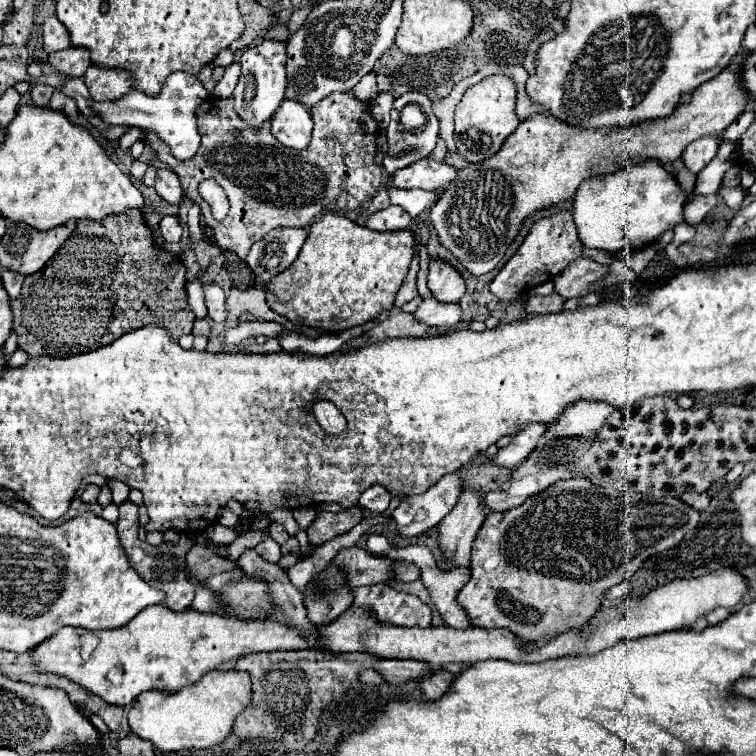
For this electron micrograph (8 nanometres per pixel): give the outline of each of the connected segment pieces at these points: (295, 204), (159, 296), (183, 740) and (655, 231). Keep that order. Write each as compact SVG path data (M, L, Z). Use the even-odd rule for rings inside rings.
M336 92L328 98L324 98L316 106L314 132L312 132L310 146L306 150L290 150L290 148L282 146L270 134L270 124L264 124L258 130L246 130L246 126L244 126L244 130L242 130L242 120L236 116L236 112L232 108L232 98L208 96L196 108L196 118L198 118L198 132L200 132L202 142L200 142L198 152L188 160L176 160L170 152L170 146L162 138L158 138L158 134L152 130L142 130L142 142L150 144L150 150L156 154L156 158L166 162L178 174L182 188L184 188L184 196L190 202L200 204L206 224L214 230L216 244L222 250L236 252L240 258L246 258L252 244L258 242L272 228L280 228L280 226L306 228L312 224L314 218L320 218L326 212L352 210L352 208L366 204L380 190L382 168L374 164L378 122L370 116L370 104L358 102L356 98L352 98L350 92ZM206 178L214 178L226 192L230 210L224 220L216 220L212 216L206 200L202 200L198 194L198 184L200 184L200 180L206 180Z
M132 208L132 212L120 212L116 216L106 216L106 220L78 220L76 230L72 232L72 236L46 262L46 266L42 270L38 270L36 274L30 274L30 276L24 278L24 286L22 286L20 298L12 300L12 312L14 312L14 332L18 336L18 348L24 350L28 356L46 354L46 356L58 356L58 358L66 358L66 356L72 356L72 354L84 354L84 352L98 350L104 344L114 342L120 334L138 330L138 328L148 326L148 324L164 326L170 332L170 336L174 340L178 340L180 336L192 332L192 326L194 326L194 320L196 320L192 310L190 310L190 306L188 306L188 300L186 300L186 266L182 264L182 260L178 256L174 256L168 250L156 246L150 226L144 222L142 212L136 212L136 208Z
M214 668L196 684L184 686L178 692L142 692L128 712L130 730L142 740L150 740L162 752L182 748L210 748L224 742L230 734L236 716L250 704L250 676L234 668Z
M646 160L628 170L594 176L584 180L574 196L574 224L580 242L586 248L618 252L622 248L642 248L656 242L666 230L684 220L684 204L690 196L682 192L678 182L664 170L658 160Z

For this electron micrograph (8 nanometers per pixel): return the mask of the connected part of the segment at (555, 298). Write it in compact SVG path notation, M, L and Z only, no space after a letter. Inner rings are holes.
M554 292L550 296L530 296L524 300L526 314L556 314L562 310L564 300Z

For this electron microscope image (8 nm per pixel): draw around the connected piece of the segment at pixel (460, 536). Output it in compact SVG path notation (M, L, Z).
M462 492L456 508L438 524L438 548L454 566L470 566L470 546L488 510L482 508L480 492Z

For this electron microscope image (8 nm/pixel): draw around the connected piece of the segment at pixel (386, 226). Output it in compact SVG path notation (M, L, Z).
M390 206L386 210L374 212L366 220L366 228L378 232L394 232L394 230L410 230L412 216L402 206Z

